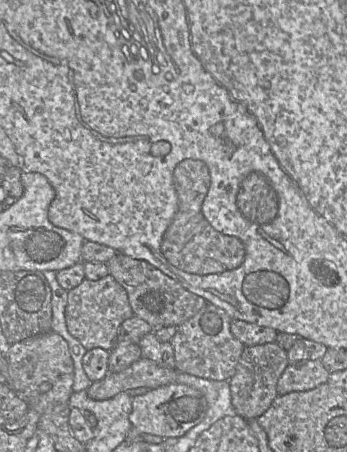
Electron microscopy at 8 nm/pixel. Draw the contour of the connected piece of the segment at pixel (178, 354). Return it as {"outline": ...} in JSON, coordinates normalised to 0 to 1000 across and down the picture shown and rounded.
{"outline":[[[599,668],[556,701],[513,719],[490,754],[501,770],[501,814],[579,836],[660,843],[706,770],[666,735],[666,712],[669,704],[643,684]]]}

